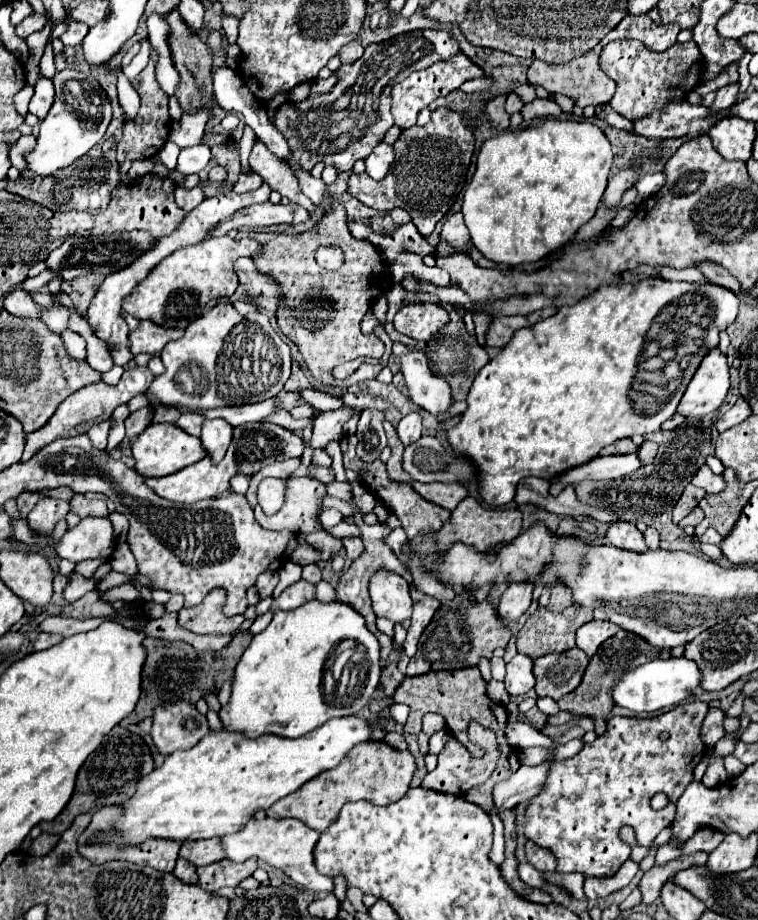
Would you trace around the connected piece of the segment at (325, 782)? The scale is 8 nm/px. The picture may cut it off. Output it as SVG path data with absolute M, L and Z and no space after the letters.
M366 741L356 745L340 767L328 773L320 773L320 777L308 781L304 789L298 789L296 793L290 793L288 797L276 801L266 811L266 815L276 819L294 817L306 823L310 829L324 831L336 819L340 807L348 801L364 799L374 805L388 805L398 801L408 791L414 773L416 773L416 761L410 751L398 751L384 741Z

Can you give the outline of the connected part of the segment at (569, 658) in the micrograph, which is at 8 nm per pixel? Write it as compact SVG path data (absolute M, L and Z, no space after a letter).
M574 647L564 653L544 655L534 661L534 677L536 677L536 693L538 697L560 699L574 691L580 685L582 673L588 665L588 655Z

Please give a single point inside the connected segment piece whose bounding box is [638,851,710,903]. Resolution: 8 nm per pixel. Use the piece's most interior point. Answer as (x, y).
(652, 882)

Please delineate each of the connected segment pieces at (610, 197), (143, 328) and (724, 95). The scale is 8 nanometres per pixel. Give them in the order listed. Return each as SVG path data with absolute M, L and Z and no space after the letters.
M622 169L618 175L614 175L608 181L608 187L606 187L606 193L604 193L604 205L608 205L608 207L616 205L620 201L622 193L632 187L632 181L634 181L632 169Z
M142 321L136 331L130 331L130 351L132 355L136 353L158 355L164 349L166 341L178 339L180 335L184 335L182 329L166 329L152 321Z
M730 83L730 85L722 87L722 89L716 93L716 101L712 103L710 111L712 111L712 113L716 113L716 111L722 111L722 109L728 109L728 107L736 101L738 87L740 87L740 83Z

